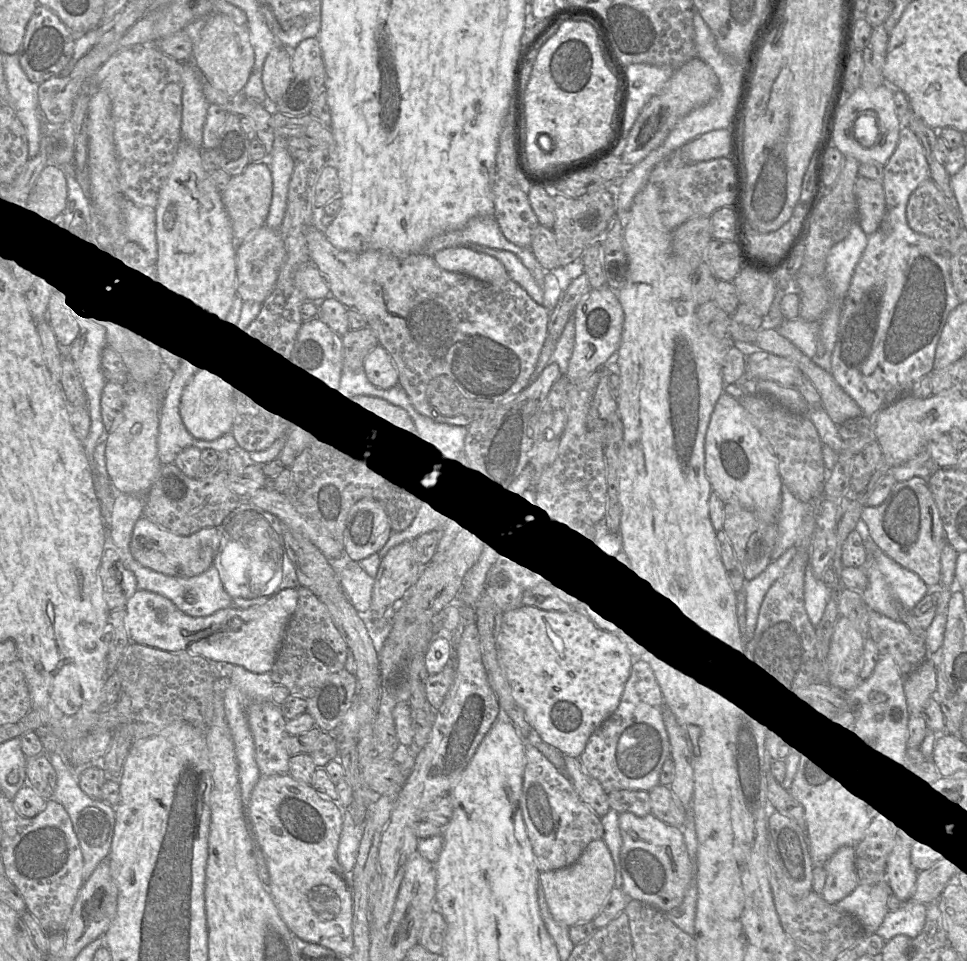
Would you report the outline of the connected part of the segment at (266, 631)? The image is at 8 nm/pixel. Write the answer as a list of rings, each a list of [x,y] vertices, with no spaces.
[[[286,588],[272,595],[262,605],[251,606],[247,609],[220,609],[209,616],[192,617],[181,612],[166,597],[154,592],[138,589],[125,605],[125,625],[130,642],[169,652],[186,651],[203,656],[209,661],[223,661],[239,665],[255,673],[270,673],[284,639],[288,621],[296,609],[297,602],[297,588]]]

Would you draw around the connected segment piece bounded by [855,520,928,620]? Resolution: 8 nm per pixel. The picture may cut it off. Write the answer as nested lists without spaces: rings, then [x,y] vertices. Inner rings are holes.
[[[861,520],[855,530],[859,532],[867,551],[865,570],[868,576],[868,585],[861,593],[866,605],[869,609],[886,617],[893,620],[901,620],[895,603],[899,602],[905,609],[912,610],[928,594],[928,586],[916,573],[903,568],[887,556],[870,538],[868,528]]]

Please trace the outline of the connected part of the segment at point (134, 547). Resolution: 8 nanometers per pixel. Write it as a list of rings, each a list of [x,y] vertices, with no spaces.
[[[141,516],[134,525],[129,548],[132,557],[144,567],[169,576],[192,577],[213,565],[219,541],[219,527],[202,528],[191,535],[182,536]]]

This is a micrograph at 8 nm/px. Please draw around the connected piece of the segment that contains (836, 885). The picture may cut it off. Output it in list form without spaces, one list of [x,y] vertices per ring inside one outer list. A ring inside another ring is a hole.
[[[855,846],[839,848],[828,860],[825,868],[827,876],[821,895],[827,902],[836,904],[859,884],[855,867]]]

